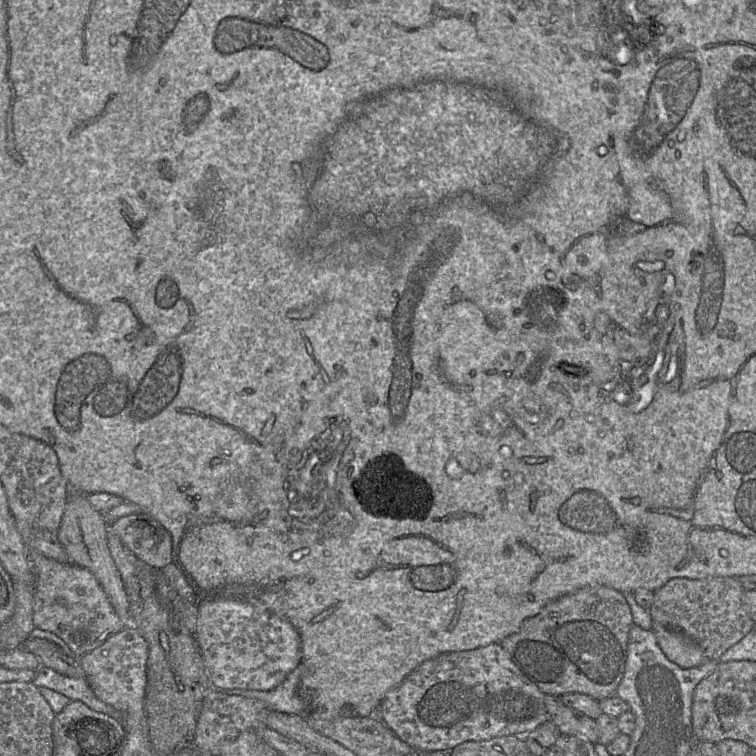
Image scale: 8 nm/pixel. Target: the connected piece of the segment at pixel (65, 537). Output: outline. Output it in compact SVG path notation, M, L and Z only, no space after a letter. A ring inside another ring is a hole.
M71 491L68 493L57 537L65 547L69 562L87 568L94 574L121 619L123 626L126 626L131 624L130 604L120 573L110 554L107 540L108 523L104 516L93 508L86 495L89 494Z

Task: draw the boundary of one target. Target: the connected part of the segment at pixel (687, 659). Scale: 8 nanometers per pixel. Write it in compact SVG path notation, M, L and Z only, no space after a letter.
M656 625L653 628L658 645L666 657L681 668L702 665L706 657L702 649L683 633Z

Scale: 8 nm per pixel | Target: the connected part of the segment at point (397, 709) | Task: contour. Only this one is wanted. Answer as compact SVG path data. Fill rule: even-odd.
M500 643L469 651L447 652L423 662L379 705L378 717L401 740L421 752L443 751L470 741L524 736L549 719L545 694L518 668Z

